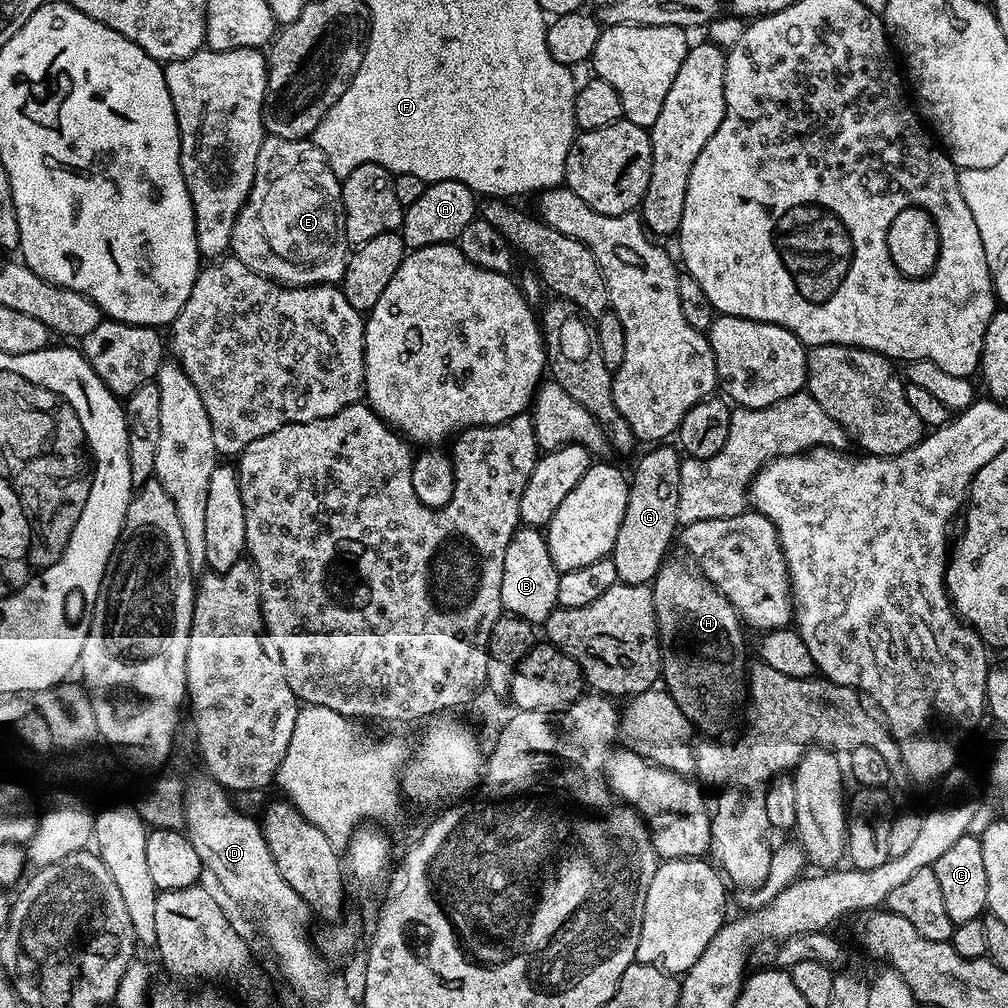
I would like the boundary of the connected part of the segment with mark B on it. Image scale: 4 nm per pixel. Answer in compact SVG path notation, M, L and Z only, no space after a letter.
M527 526L517 528L506 546L506 558L502 562L501 609L507 615L522 618L533 626L543 625L558 606L560 573L550 558L545 533L541 529Z

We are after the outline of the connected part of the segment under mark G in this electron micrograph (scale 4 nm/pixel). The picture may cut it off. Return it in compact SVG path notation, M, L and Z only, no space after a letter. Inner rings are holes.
M660 442L652 448L640 461L636 464L636 469L630 472L630 479L628 482L628 497L626 498L626 514L622 514L622 526L618 526L618 538L614 538L614 546L612 547L612 561L614 562L614 570L618 570L618 581L621 584L646 584L651 585L652 580L658 574L658 570L664 565L665 560L669 557L670 552L668 552L668 547L671 546L672 540L677 539L678 536L678 525L680 524L680 519L678 518L678 482L680 481L680 462L682 459L681 453L677 451L675 447L671 448L671 443Z

